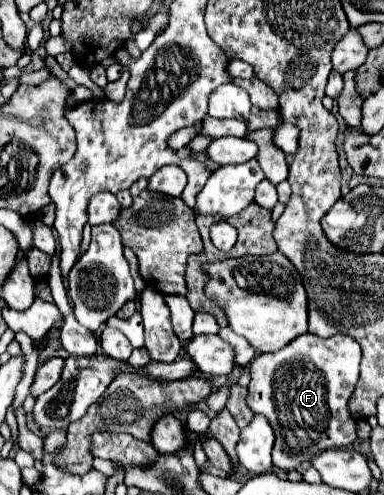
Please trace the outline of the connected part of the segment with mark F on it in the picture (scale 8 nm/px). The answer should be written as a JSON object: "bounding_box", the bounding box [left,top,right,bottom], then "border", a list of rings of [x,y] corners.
{"bounding_box":[248,334,360,470],"border":[[[302,334],[278,352],[258,354],[250,362],[250,386],[248,386],[248,406],[252,412],[264,414],[274,426],[276,444],[272,450],[272,460],[278,470],[296,470],[304,460],[328,448],[344,448],[356,440],[356,420],[348,412],[348,400],[354,392],[360,372],[360,346],[348,334],[334,334],[330,338],[318,338],[312,334]]]}

